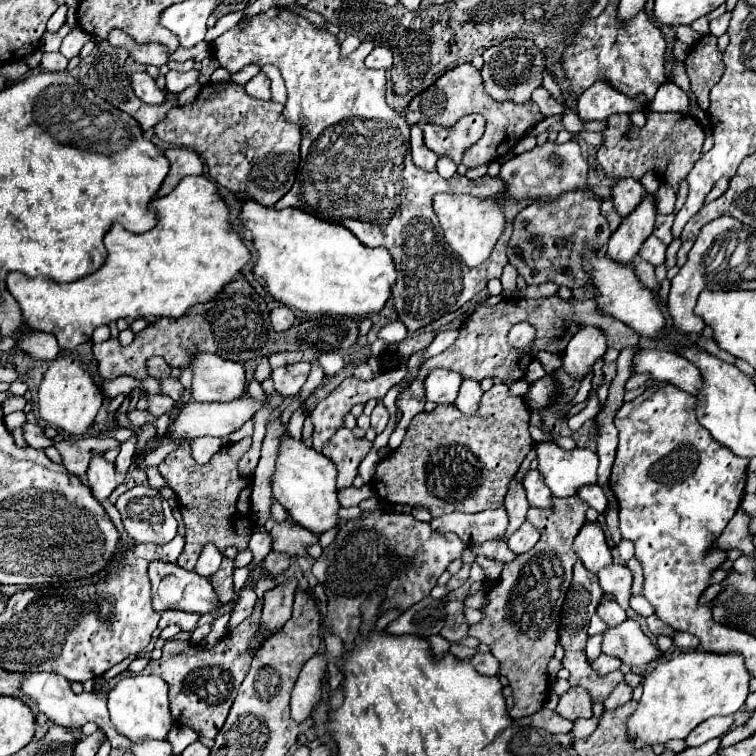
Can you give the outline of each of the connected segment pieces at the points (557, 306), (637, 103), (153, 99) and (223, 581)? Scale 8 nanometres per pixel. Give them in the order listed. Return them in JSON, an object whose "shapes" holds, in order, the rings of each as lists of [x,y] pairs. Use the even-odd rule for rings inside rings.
{"shapes":[[[[555,295],[555,297],[549,297],[549,299],[533,299],[533,301],[501,301],[501,303],[495,305],[495,309],[477,309],[465,321],[465,325],[459,329],[457,341],[449,349],[445,349],[443,353],[427,359],[419,367],[417,379],[407,389],[403,389],[401,395],[397,397],[397,407],[403,413],[401,419],[407,419],[408,422],[397,425],[390,436],[388,447],[395,449],[400,446],[411,419],[417,413],[423,411],[423,407],[425,407],[423,379],[433,367],[443,367],[443,369],[457,371],[463,379],[473,379],[473,381],[481,381],[485,377],[509,379],[509,381],[521,379],[525,375],[525,369],[527,369],[529,361],[535,359],[535,349],[533,351],[519,351],[519,349],[513,349],[511,345],[507,345],[509,329],[519,321],[527,321],[527,323],[531,323],[535,327],[535,331],[537,331],[535,349],[545,349],[545,351],[551,351],[551,353],[557,353],[557,355],[561,355],[561,351],[565,351],[569,339],[577,333],[577,329],[581,329],[585,325],[595,325],[595,327],[603,329],[607,333],[607,345],[617,349],[617,351],[621,351],[627,345],[637,345],[639,343],[637,333],[631,331],[625,323],[619,323],[617,319],[611,319],[611,315],[603,315],[603,311],[599,311],[595,299],[565,301],[565,299]]],[[[597,79],[587,91],[583,91],[583,95],[579,95],[577,99],[577,105],[579,117],[583,121],[605,121],[613,113],[633,113],[647,107],[647,103],[643,103],[643,95],[627,99],[627,95],[615,91],[615,87],[611,87],[603,79]]],[[[133,73],[131,75],[131,87],[135,95],[149,105],[159,105],[167,101],[167,89],[159,89],[155,79],[149,77],[147,73]]],[[[223,559],[223,565],[221,565],[221,571],[217,571],[213,577],[211,577],[211,583],[219,595],[219,601],[221,605],[229,603],[233,597],[235,597],[235,583],[233,583],[233,559]]]]}

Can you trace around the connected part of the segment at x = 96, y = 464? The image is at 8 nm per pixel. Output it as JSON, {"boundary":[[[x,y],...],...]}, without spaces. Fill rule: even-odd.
{"boundary":[[[95,455],[87,471],[87,485],[99,503],[107,501],[117,487],[117,473],[113,463],[107,463],[103,455]]]}

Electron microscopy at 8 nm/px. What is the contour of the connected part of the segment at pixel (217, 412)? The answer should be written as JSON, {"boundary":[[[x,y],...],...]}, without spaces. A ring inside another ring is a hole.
{"boundary":[[[249,395],[231,403],[189,403],[173,427],[167,429],[173,439],[195,439],[203,435],[227,437],[243,427],[245,421],[259,409]]]}

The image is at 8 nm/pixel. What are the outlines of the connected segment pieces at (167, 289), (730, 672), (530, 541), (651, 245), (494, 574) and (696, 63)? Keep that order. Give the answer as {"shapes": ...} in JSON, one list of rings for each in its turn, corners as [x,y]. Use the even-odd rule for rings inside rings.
{"shapes":[[[[185,177],[181,183],[165,197],[157,197],[151,201],[151,207],[161,217],[159,225],[143,235],[135,235],[125,231],[123,227],[111,227],[105,235],[107,247],[107,261],[105,265],[79,281],[73,283],[53,283],[49,279],[29,279],[21,273],[7,275],[7,289],[19,301],[23,309],[23,319],[37,331],[45,331],[57,337],[59,347],[73,351],[77,345],[91,339],[93,331],[101,325],[109,325],[111,321],[125,317],[125,319],[139,319],[139,317],[181,317],[191,307],[199,303],[211,301],[231,279],[241,275],[241,269],[253,261],[251,251],[231,227],[229,207],[221,199],[217,187],[207,177]]],[[[685,651],[653,669],[643,681],[643,697],[637,711],[627,721],[627,731],[635,737],[635,747],[685,739],[701,721],[715,715],[733,715],[745,705],[751,675],[739,653]]],[[[525,521],[525,523],[507,539],[507,545],[511,547],[511,551],[513,551],[515,555],[519,555],[519,553],[527,553],[537,541],[539,541],[539,531],[537,531],[529,521]]],[[[651,235],[651,237],[643,243],[643,247],[641,247],[641,251],[639,251],[639,257],[657,267],[657,265],[663,265],[663,263],[665,263],[665,249],[667,249],[667,247],[665,247],[655,235]]],[[[477,557],[477,559],[475,559],[475,563],[479,563],[479,565],[481,565],[481,569],[485,571],[485,579],[487,579],[487,581],[497,581],[497,577],[499,577],[499,573],[501,573],[501,567],[503,567],[503,563],[493,561],[493,559],[487,559],[487,557]]],[[[703,35],[691,49],[685,59],[685,69],[691,81],[691,91],[697,97],[697,105],[707,111],[709,107],[709,89],[723,75],[721,51],[717,47],[715,35]]]]}

